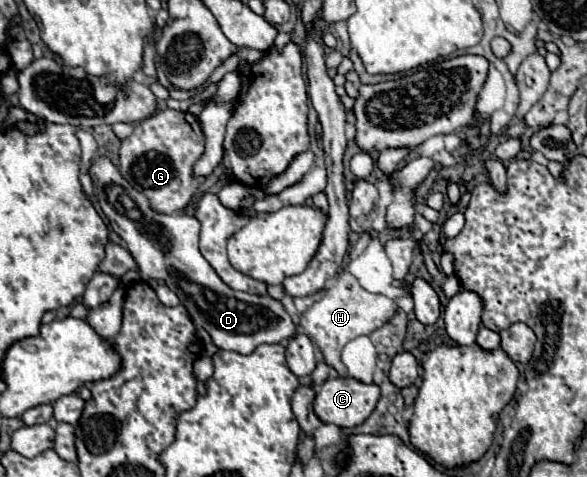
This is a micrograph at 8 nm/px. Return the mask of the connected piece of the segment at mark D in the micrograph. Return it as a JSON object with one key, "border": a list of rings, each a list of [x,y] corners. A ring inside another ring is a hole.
{"border":[[[108,157],[92,159],[90,175],[96,183],[96,197],[112,229],[124,239],[140,267],[142,279],[162,279],[182,301],[190,319],[208,331],[218,349],[250,355],[262,343],[282,343],[296,335],[296,325],[280,301],[270,295],[252,295],[230,289],[202,257],[198,249],[200,223],[184,213],[156,213],[146,195],[138,193],[110,163]]]}

